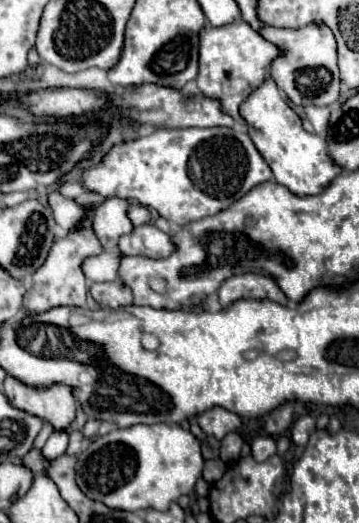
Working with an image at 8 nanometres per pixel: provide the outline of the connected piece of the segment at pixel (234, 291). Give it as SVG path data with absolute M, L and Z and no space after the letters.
M243 273L233 275L219 287L219 303L221 307L229 307L237 299L269 299L279 305L287 305L289 299L277 285L273 277L263 277L261 273Z

